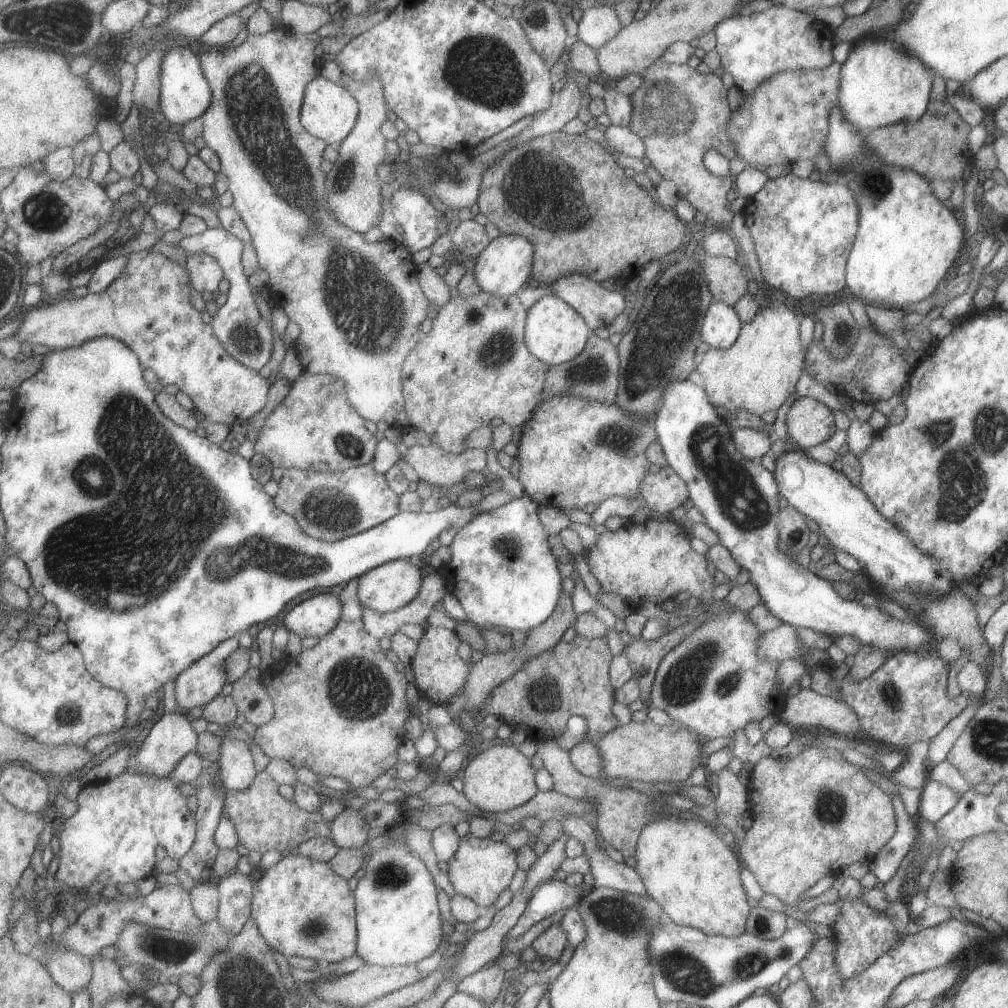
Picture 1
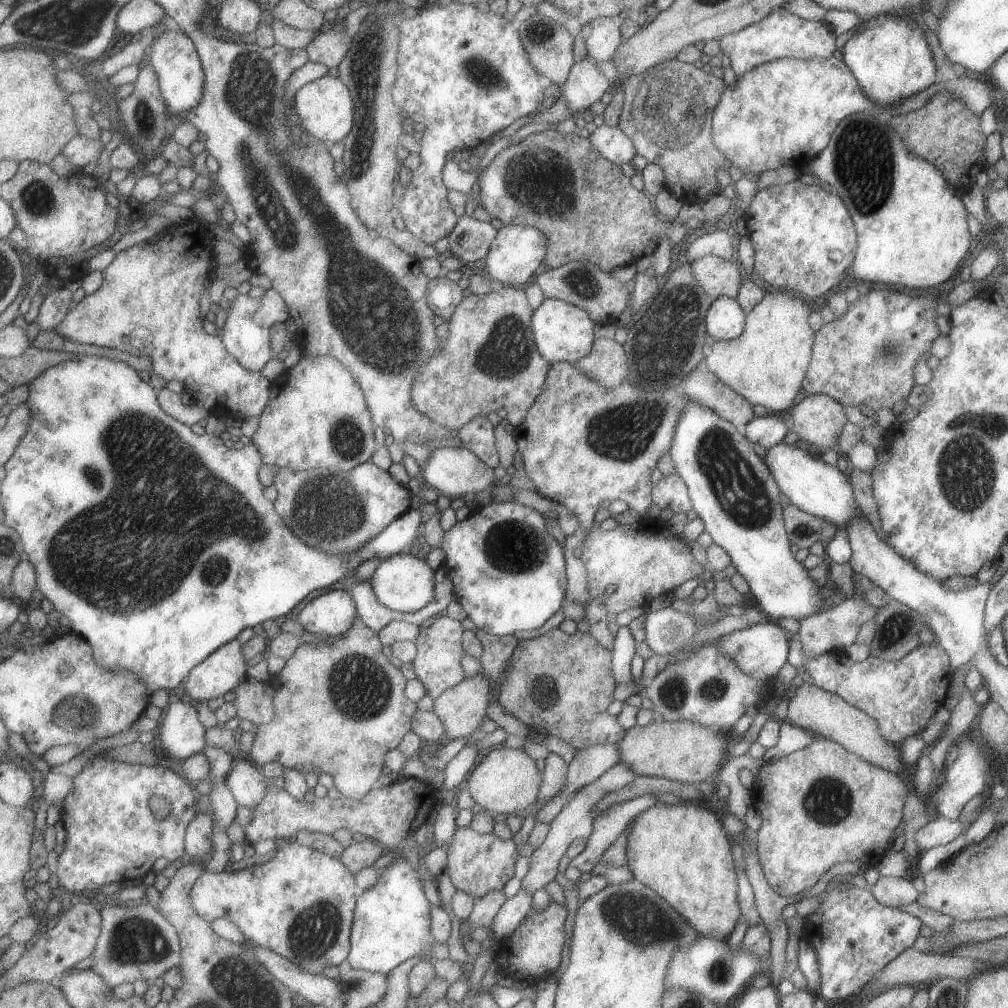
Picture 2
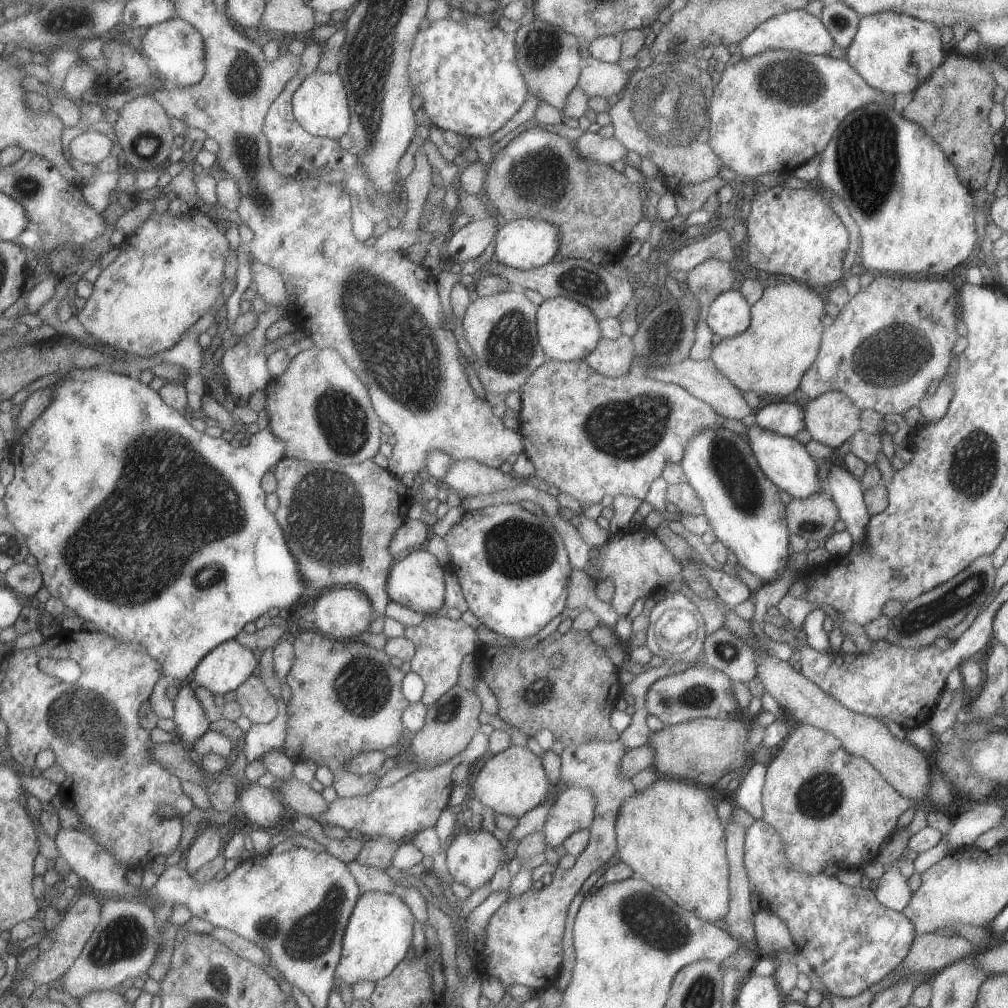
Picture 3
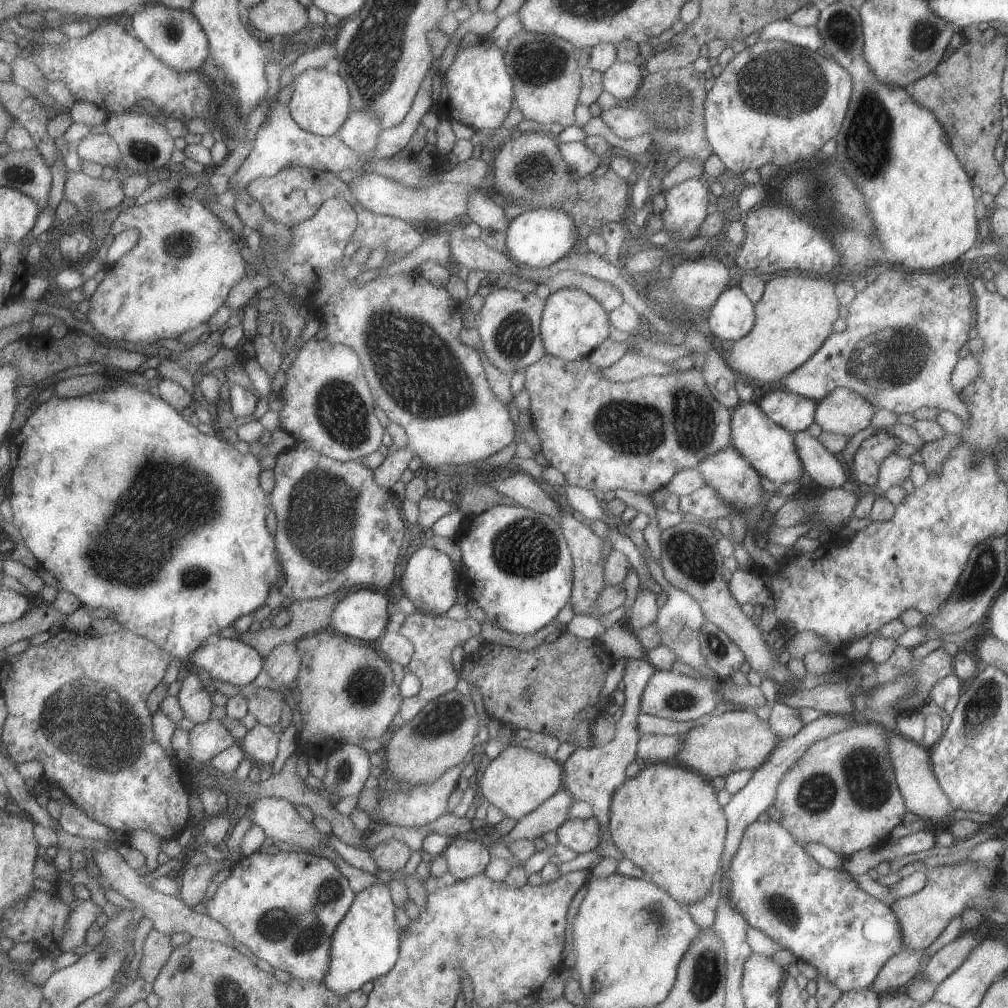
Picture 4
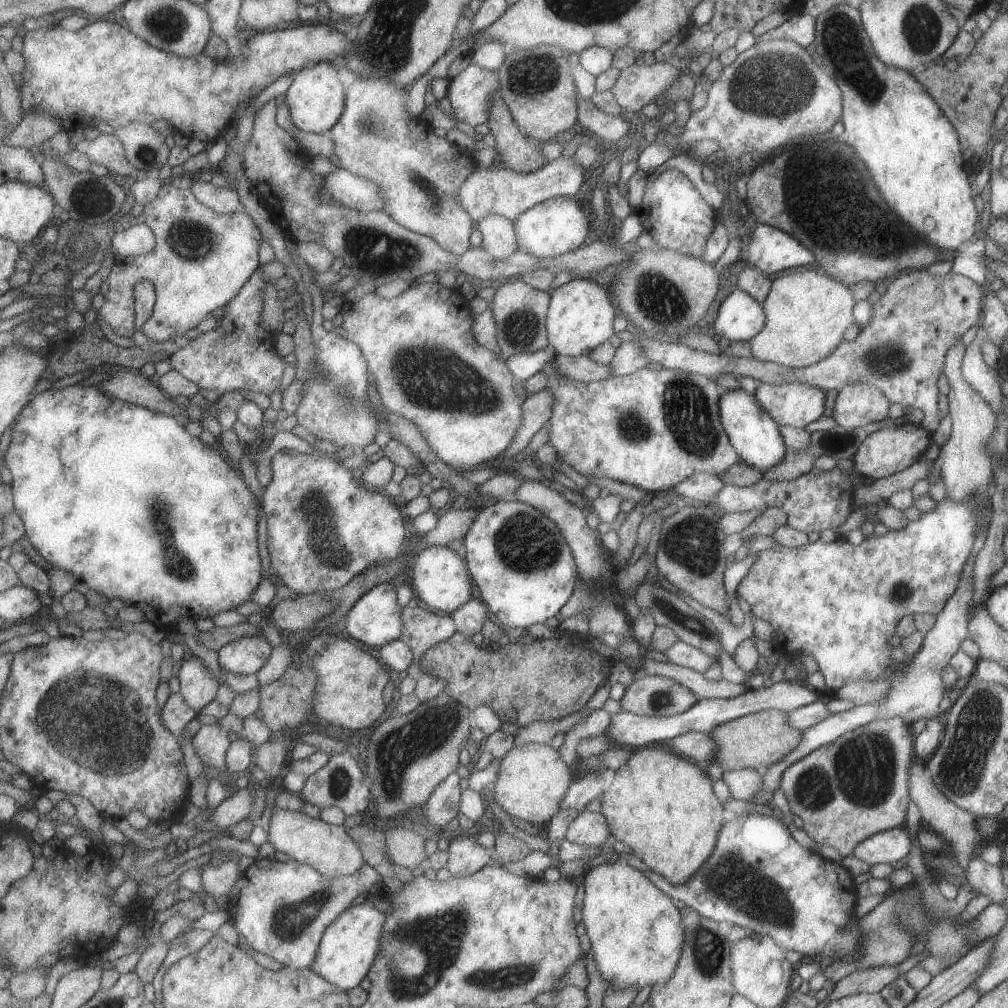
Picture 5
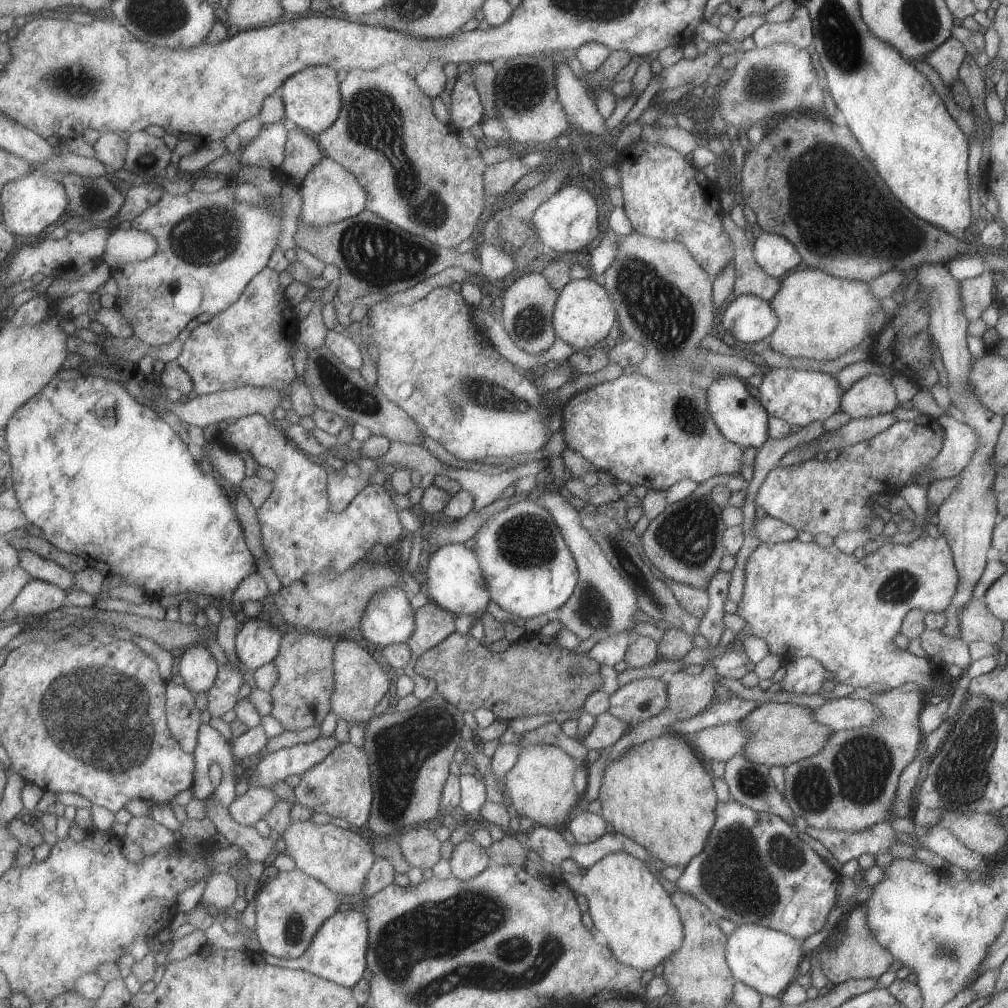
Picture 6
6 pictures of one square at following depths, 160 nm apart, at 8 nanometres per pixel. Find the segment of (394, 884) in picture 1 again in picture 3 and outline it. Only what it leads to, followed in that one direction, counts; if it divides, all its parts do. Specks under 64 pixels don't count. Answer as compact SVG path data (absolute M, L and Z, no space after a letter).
M385 891L363 893L346 930L343 958L336 970L336 978L349 985L387 978L409 952L415 928L413 916L413 910L400 896Z

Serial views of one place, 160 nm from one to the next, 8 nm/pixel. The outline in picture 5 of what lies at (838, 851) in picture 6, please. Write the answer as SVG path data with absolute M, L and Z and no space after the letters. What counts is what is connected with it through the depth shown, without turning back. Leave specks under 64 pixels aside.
M904 826L878 832L858 842L851 854L871 866L877 862L897 862L911 848L911 838Z

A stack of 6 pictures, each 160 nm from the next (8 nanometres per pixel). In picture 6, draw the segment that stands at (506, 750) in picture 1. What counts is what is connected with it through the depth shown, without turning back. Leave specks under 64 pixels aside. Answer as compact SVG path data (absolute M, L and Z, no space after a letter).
M551 745L520 747L518 753L515 764L503 776L507 786L505 795L511 800L513 814L530 818L534 826L563 830L581 798L573 782L577 760Z

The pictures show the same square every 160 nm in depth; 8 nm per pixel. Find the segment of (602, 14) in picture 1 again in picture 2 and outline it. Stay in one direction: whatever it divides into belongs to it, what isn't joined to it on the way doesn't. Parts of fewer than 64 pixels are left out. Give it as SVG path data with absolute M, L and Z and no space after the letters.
M601 17L591 23L589 36L585 41L587 57L597 63L611 61L617 47L622 41L620 35L620 19Z

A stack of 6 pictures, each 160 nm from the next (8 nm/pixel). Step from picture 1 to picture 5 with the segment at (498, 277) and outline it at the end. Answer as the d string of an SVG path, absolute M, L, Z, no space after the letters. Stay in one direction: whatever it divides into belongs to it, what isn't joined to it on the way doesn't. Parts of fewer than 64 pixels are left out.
M570 196L553 197L528 208L513 220L519 250L529 253L540 262L575 250L591 240L587 234L589 217L583 214L580 202Z

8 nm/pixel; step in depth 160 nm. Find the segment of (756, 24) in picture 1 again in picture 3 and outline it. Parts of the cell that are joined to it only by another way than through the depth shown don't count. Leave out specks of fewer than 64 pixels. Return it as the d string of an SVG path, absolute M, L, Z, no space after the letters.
M805 9L787 11L768 18L756 26L745 38L742 38L738 42L738 46L741 48L743 58L749 58L754 54L771 49L797 51L812 55L827 55L836 49L833 39L820 21L820 17L808 14Z

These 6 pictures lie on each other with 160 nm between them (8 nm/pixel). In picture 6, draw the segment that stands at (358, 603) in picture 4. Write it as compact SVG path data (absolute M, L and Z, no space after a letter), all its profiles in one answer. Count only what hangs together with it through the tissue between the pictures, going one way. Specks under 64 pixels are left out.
M401 587L379 591L368 604L361 631L364 638L383 648L407 643L416 631L416 610Z

